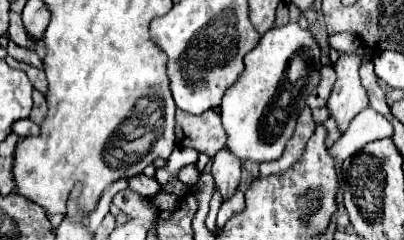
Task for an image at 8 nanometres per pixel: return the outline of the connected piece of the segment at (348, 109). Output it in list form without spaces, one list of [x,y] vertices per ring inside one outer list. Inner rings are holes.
[[[364,50],[346,54],[342,52],[338,62],[334,64],[336,70],[336,84],[332,90],[332,96],[328,100],[330,116],[338,122],[338,128],[344,132],[350,124],[350,120],[368,108],[368,94],[366,88],[360,82],[360,66],[362,58],[368,60],[368,54]]]

